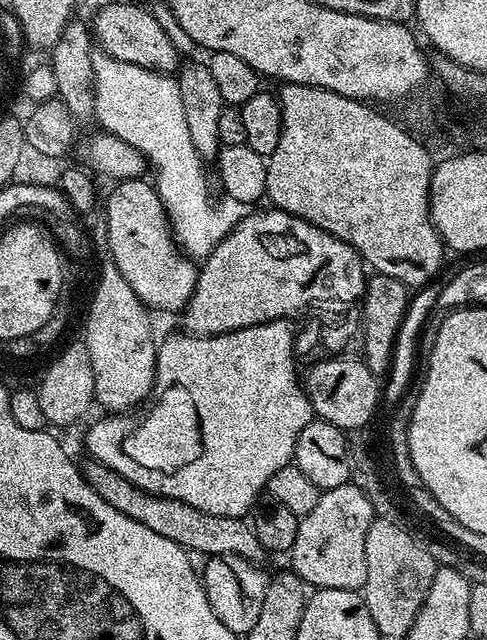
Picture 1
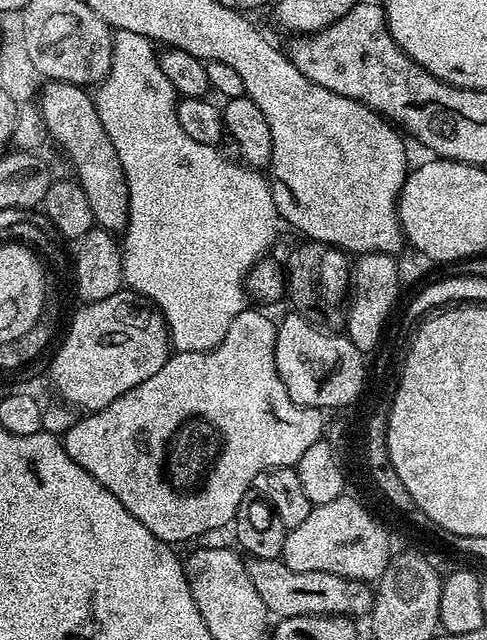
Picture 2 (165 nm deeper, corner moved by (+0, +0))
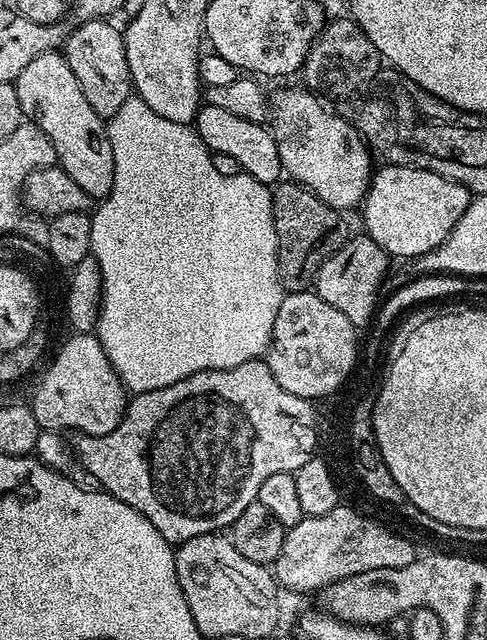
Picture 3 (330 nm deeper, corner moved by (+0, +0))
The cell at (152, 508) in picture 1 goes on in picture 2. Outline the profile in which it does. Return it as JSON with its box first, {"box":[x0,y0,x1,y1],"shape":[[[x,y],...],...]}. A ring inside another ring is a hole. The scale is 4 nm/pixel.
{"box":[246,557,373,617],"shape":[[[251,557],[246,567],[254,590],[262,597],[273,617],[285,616],[346,616],[367,617],[372,610],[373,589],[363,580],[347,580],[338,574],[326,574],[322,570],[290,570],[283,559]]]}

